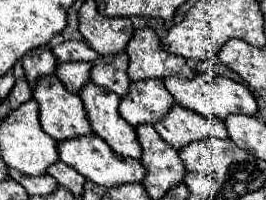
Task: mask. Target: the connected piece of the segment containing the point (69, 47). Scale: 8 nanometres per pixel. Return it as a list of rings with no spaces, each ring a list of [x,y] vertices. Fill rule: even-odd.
[[[66,40],[60,42],[52,48],[54,56],[60,62],[70,62],[70,60],[84,60],[84,62],[94,62],[100,58],[98,52],[94,52],[84,40]]]

